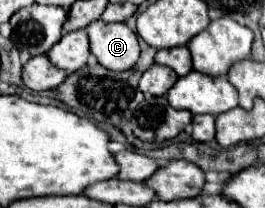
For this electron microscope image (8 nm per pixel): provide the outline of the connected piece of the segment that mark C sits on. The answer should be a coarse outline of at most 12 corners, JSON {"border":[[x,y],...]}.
{"border":[[124,22],[88,24],[90,52],[114,72],[140,56]]}

